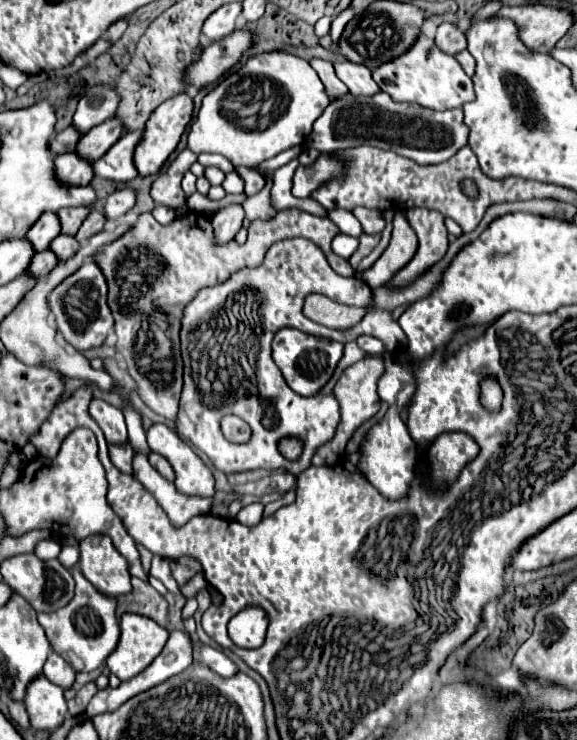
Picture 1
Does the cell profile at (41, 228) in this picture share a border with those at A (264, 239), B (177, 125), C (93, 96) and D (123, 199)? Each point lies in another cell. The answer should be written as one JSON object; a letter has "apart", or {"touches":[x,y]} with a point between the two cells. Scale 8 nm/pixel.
{"A":"apart","B":"apart","C":"apart","D":"apart"}

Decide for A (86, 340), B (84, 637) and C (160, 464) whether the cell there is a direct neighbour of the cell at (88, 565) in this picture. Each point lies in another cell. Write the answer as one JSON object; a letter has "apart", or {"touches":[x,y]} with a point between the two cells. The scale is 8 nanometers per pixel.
{"A":"apart","B":{"touches":[92,583]},"C":"apart"}

